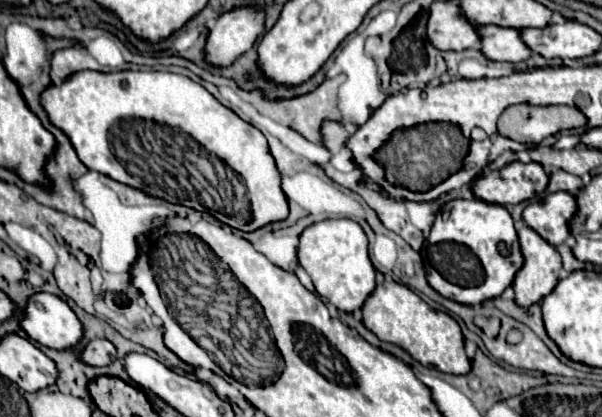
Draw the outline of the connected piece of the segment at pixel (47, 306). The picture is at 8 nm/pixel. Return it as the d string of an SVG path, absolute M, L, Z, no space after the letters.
M34 293L18 323L36 343L50 349L74 347L82 337L82 323L66 301L52 293Z

